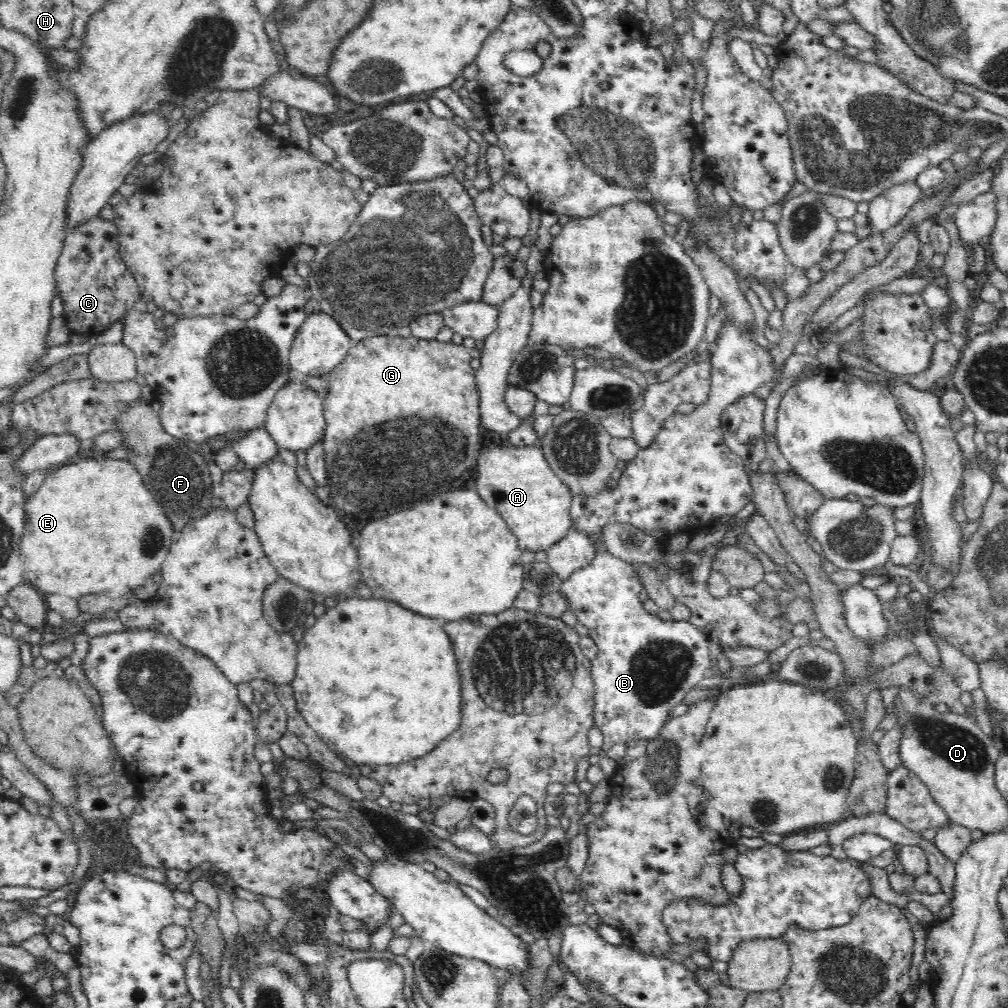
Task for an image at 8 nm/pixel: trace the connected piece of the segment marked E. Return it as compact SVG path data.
M83 458L73 459L71 462L53 468L48 477L25 501L26 534L21 538L21 559L25 566L25 580L39 589L43 594L65 594L77 599L85 594L96 594L104 590L114 590L114 586L122 584L120 588L142 586L152 574L161 570L161 566L170 552L170 546L175 533L174 525L170 517L164 514L164 508L158 504L158 500L150 494L148 488L144 488L144 480L136 466L128 460L116 460L116 458Z

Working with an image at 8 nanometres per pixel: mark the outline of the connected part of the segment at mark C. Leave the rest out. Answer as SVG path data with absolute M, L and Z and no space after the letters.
M100 216L92 218L90 222L72 230L66 235L57 263L55 264L55 290L61 296L66 328L71 334L88 336L102 334L115 322L121 321L123 314L132 309L134 302L142 299L139 296L139 288L131 272L127 270L122 257L118 254L119 234L115 230L113 221L104 220Z

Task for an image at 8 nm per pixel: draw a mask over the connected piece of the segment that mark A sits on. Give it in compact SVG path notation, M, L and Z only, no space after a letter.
M503 443L500 446L481 448L477 455L478 494L489 508L493 508L505 520L522 551L547 551L572 530L570 508L574 494L548 467L541 447Z

